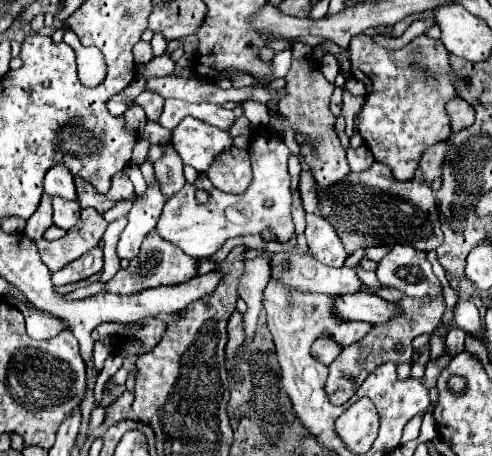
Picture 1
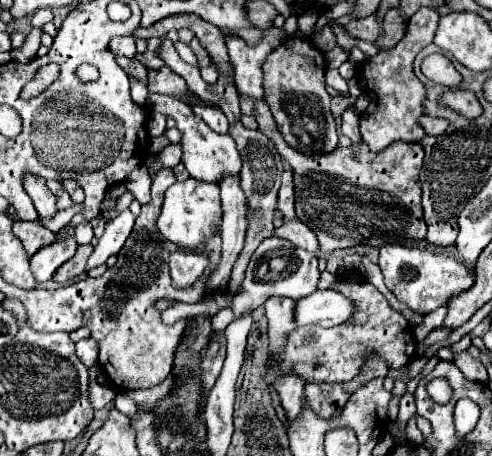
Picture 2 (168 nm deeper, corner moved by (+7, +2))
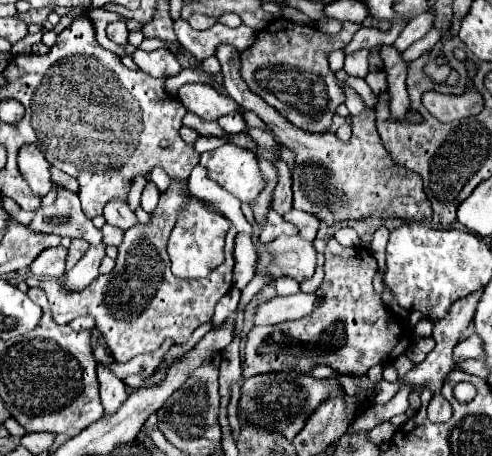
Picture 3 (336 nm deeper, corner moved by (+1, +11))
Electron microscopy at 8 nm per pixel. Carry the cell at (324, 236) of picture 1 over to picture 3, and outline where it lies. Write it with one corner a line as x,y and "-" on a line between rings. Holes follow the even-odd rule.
274,210
266,212
266,224
262,228
262,234
258,236
258,240
262,244
268,244
272,240
276,240
278,236
294,236
298,230
296,226
292,226
290,222
286,222
282,216
278,216

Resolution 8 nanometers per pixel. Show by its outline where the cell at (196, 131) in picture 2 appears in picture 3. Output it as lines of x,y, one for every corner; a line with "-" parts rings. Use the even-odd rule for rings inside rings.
224,144
214,152
204,152
200,164
208,170
208,176
212,180
216,180
242,204
256,200
266,186
258,168
256,154
234,144

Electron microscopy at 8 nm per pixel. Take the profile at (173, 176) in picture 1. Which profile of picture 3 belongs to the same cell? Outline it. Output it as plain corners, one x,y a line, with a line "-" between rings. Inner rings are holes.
172,180
170,188
160,194
156,212
150,224
136,224
126,230
124,242
118,248
116,266
108,276
98,276
90,288
66,296
62,292
60,280
36,280
28,278
30,286
38,286
46,292
54,322
68,324
76,316
92,314
96,318
96,328
104,334
112,356
116,362
128,362
136,354
154,352
166,338
174,338
176,344
184,344
190,334
212,320
216,302
232,288
232,268
234,268
234,242
236,228
231,226
226,234
224,262
202,280
180,280
170,270
170,258
166,252
168,236
176,224
176,212
186,202
186,184

